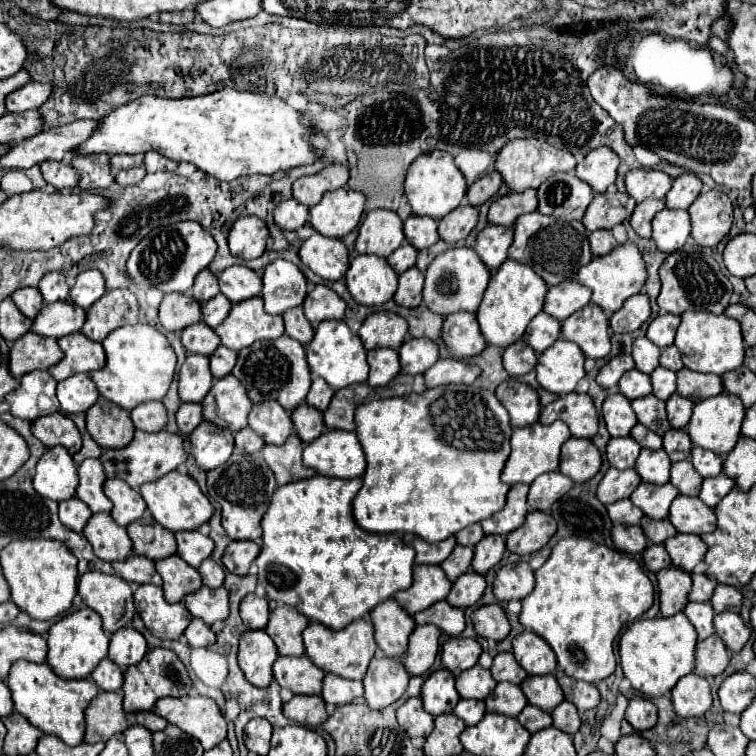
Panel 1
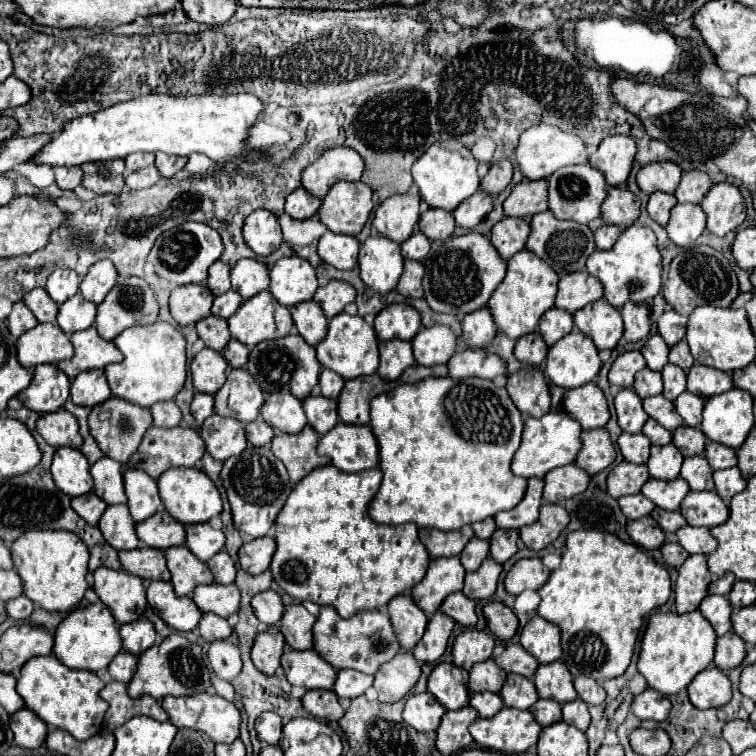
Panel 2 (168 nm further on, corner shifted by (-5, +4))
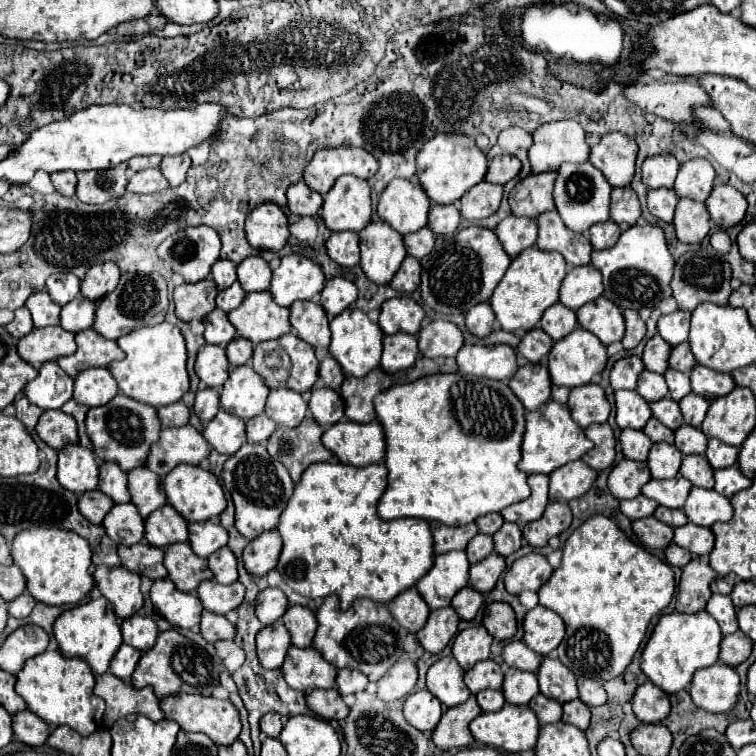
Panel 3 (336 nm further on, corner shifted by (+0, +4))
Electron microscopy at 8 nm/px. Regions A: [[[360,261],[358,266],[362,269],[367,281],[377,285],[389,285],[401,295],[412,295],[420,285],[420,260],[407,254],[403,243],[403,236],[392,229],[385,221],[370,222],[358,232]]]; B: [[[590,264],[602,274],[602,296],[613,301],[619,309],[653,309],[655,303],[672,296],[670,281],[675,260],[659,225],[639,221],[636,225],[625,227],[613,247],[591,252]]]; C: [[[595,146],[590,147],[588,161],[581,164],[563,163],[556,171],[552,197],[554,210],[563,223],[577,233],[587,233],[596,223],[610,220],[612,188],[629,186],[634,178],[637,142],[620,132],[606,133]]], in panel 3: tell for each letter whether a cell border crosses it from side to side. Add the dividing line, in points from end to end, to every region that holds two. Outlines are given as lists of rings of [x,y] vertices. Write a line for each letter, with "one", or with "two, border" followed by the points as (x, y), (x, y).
A: two, border (407, 254), (402, 259), (388, 284)
B: one
C: two, border (588, 159), (602, 173), (612, 187)

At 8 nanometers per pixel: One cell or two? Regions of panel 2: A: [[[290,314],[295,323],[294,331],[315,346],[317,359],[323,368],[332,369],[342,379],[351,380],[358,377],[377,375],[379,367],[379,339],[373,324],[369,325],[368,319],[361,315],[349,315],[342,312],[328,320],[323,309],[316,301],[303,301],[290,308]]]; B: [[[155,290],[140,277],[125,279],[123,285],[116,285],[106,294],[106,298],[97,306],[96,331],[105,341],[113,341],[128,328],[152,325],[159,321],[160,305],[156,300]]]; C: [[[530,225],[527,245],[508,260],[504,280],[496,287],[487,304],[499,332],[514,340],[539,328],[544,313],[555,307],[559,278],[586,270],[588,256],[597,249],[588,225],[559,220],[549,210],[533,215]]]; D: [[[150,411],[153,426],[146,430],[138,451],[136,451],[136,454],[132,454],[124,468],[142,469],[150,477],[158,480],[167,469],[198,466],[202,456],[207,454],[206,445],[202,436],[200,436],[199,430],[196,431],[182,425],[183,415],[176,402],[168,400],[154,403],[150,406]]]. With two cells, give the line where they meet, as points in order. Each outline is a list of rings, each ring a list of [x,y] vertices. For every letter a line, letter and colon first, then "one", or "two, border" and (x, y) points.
A: two, border (329, 320), (325, 337), (314, 345)
B: one
C: two, border (525, 248), (543, 258), (559, 277)
D: two, border (181, 425), (170, 427), (153, 426)

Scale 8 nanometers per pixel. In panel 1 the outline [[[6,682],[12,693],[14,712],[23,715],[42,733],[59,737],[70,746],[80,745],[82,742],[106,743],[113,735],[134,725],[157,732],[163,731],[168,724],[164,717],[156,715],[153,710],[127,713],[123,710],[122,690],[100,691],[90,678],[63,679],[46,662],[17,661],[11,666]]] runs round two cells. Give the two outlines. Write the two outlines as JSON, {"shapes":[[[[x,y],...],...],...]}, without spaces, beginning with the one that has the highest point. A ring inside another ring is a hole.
{"shapes":[[[[20,660],[11,666],[6,682],[12,693],[14,712],[23,715],[42,733],[59,737],[67,745],[76,746],[83,742],[86,728],[85,709],[100,691],[93,680],[63,679],[46,662]]],[[[122,690],[99,691],[85,709],[86,728],[83,742],[106,743],[113,735],[134,725],[157,732],[163,731],[168,724],[164,717],[156,715],[153,710],[127,713],[123,710],[123,698]]]]}

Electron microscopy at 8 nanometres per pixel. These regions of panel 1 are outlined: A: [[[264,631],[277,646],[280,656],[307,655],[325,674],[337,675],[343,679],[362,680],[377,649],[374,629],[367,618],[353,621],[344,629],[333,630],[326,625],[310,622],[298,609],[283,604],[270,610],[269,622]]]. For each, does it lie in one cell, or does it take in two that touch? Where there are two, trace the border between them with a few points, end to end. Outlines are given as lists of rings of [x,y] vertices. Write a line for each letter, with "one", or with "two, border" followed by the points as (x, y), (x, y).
A: two, border (309, 621), (301, 634), (304, 654)

